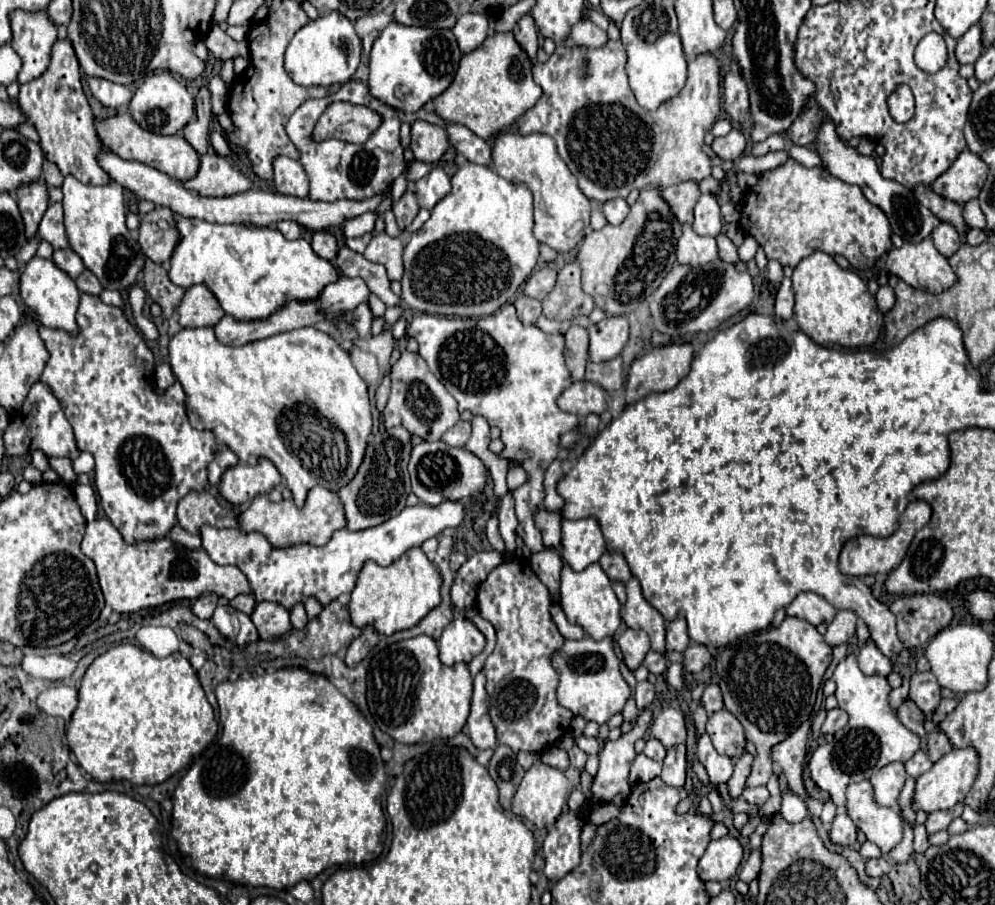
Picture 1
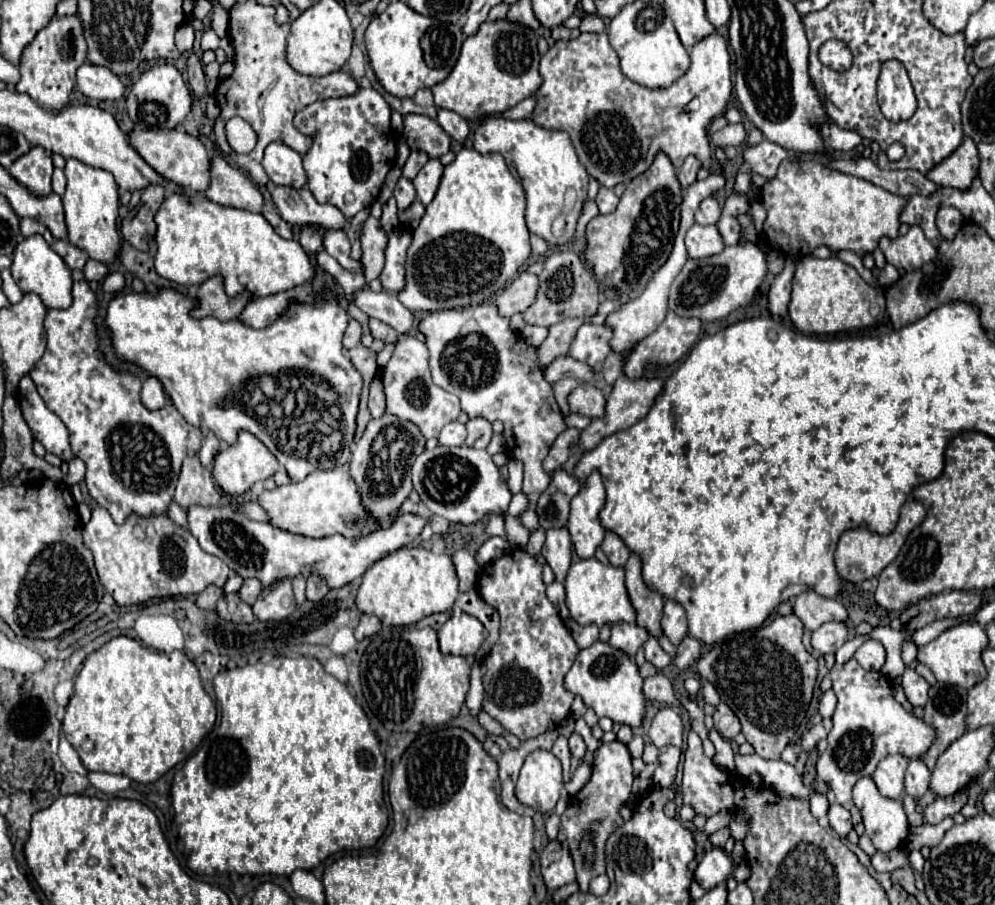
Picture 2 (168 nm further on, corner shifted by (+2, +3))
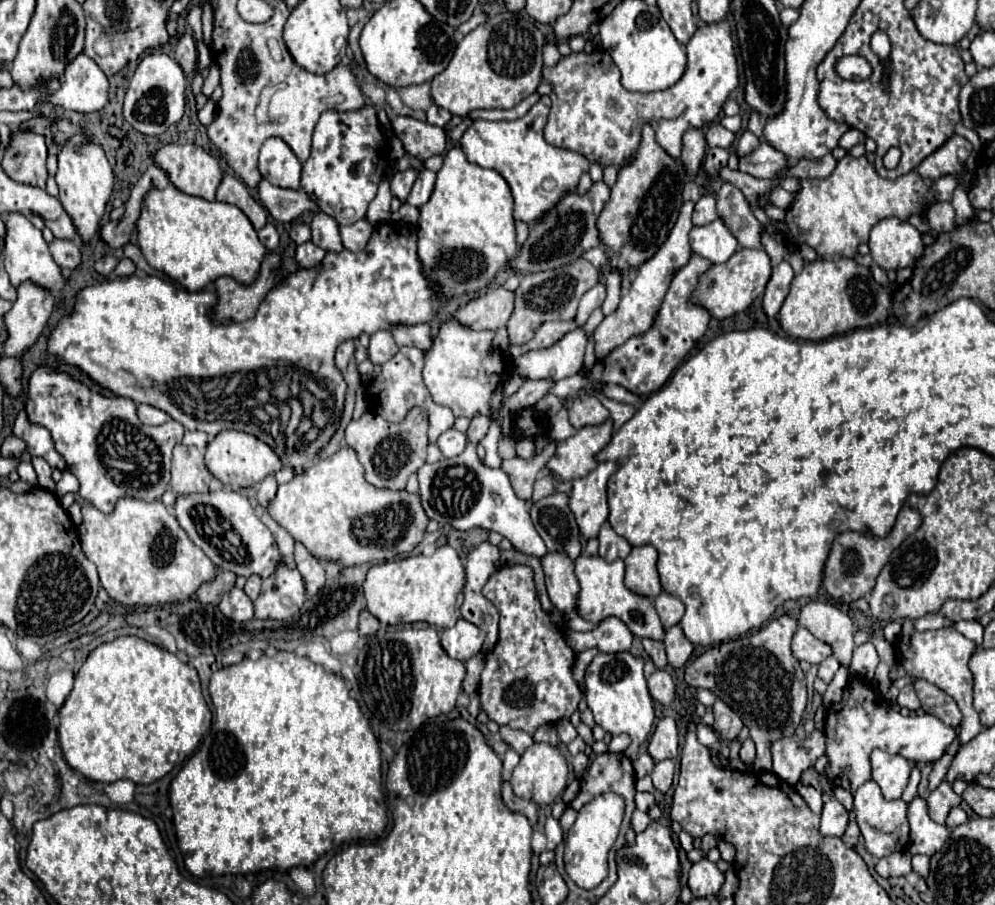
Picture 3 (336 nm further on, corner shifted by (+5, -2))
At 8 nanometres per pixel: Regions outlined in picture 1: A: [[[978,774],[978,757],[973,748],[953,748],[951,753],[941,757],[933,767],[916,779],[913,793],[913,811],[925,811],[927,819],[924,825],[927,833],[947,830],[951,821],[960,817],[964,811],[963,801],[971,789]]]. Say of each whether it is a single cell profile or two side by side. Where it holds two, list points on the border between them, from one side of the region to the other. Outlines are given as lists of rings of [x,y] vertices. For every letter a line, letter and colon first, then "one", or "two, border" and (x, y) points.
A: two, border (961, 802), (955, 803), (950, 808), (933, 810), (927, 814)

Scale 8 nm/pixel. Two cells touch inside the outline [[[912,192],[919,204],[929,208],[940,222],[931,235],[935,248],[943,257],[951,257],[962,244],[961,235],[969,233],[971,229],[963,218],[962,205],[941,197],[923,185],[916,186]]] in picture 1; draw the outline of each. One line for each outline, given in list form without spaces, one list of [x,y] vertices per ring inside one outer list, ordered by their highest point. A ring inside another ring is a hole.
[[[923,185],[916,186],[916,189],[912,192],[919,204],[929,208],[939,222],[950,222],[959,236],[969,233],[971,227],[965,223],[961,204],[941,197],[938,193]]]
[[[940,222],[934,229],[931,239],[935,248],[943,257],[949,258],[955,254],[961,246],[961,236],[957,234],[950,222]]]

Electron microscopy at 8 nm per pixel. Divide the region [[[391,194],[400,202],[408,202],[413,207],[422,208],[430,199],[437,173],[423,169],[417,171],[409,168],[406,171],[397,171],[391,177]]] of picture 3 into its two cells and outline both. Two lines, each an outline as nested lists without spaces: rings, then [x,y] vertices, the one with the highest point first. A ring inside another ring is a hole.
[[[409,168],[406,171],[397,171],[390,181],[393,198],[397,198],[402,203],[407,202],[417,175],[418,171],[414,168]]]
[[[428,169],[419,171],[414,186],[412,186],[410,191],[407,200],[408,204],[418,208],[426,205],[433,193],[436,178],[437,173],[434,171],[429,171]]]

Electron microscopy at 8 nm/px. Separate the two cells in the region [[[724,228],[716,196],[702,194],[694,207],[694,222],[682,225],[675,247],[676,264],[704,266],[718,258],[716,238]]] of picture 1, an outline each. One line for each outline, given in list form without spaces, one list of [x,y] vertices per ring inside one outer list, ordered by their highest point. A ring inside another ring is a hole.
[[[702,194],[694,207],[692,229],[699,235],[717,238],[724,228],[725,222],[716,196]]]
[[[682,225],[681,236],[675,247],[676,264],[704,266],[718,258],[715,237],[702,236],[692,229],[692,225]]]

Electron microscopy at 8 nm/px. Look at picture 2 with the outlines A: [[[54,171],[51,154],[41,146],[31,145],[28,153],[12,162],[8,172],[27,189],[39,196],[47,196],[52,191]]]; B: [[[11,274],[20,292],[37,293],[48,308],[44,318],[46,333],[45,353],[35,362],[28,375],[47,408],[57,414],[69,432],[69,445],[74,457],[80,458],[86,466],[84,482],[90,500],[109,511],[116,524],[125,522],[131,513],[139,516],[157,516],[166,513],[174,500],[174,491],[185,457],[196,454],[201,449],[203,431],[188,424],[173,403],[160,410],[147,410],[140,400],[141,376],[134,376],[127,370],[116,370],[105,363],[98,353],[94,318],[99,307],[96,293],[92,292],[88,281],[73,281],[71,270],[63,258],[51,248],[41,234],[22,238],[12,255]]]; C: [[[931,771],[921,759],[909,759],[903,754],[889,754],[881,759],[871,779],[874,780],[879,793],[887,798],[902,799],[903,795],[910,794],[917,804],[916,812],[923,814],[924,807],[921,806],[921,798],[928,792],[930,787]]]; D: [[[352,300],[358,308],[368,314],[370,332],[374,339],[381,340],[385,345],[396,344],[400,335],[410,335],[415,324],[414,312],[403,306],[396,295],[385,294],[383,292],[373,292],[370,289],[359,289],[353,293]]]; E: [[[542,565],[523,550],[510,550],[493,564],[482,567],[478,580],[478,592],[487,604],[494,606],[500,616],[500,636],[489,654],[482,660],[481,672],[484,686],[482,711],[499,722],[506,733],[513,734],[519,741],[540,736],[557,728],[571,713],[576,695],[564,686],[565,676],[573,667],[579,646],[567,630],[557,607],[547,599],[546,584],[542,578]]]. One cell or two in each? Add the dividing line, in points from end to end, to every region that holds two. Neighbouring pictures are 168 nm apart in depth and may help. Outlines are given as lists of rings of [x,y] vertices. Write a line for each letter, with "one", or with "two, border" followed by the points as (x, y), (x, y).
A: one
B: two, border (74, 281), (70, 289), (71, 301), (68, 306), (48, 309)
C: two, border (910, 759), (903, 777), (904, 793)
D: two, border (370, 318), (376, 317), (387, 323), (399, 335)
E: one

